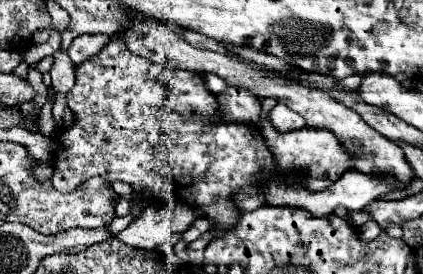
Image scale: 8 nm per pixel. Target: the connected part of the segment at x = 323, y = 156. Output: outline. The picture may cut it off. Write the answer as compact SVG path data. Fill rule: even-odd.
M264 121L260 125L260 133L262 133L270 153L274 153L274 161L278 161L278 165L282 169L308 169L310 177L336 181L338 177L342 177L342 173L346 173L354 167L346 149L342 149L342 145L338 145L338 139L334 135L330 135L330 131L326 131L326 129L304 127L302 131L280 133L270 125L270 121Z

